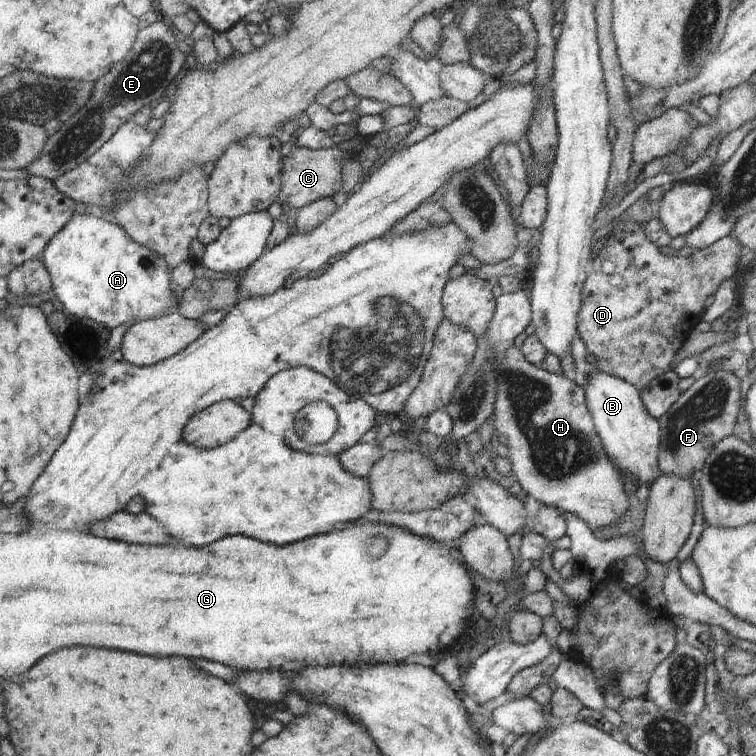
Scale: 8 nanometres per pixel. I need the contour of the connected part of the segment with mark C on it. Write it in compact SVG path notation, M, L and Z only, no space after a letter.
M359 140L353 145L336 145L333 148L310 150L310 148L294 145L292 141L285 149L282 182L277 202L300 209L316 200L333 198L343 188L342 164L344 164L344 156L352 149L352 146L358 149L361 145Z

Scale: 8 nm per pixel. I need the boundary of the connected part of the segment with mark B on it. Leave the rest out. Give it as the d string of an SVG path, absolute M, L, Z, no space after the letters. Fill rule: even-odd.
M602 370L588 378L587 384L581 386L581 389L584 390L586 406L607 458L622 472L626 472L636 482L636 486L652 485L660 474L657 462L660 426L657 420L646 412L640 392L628 382Z

